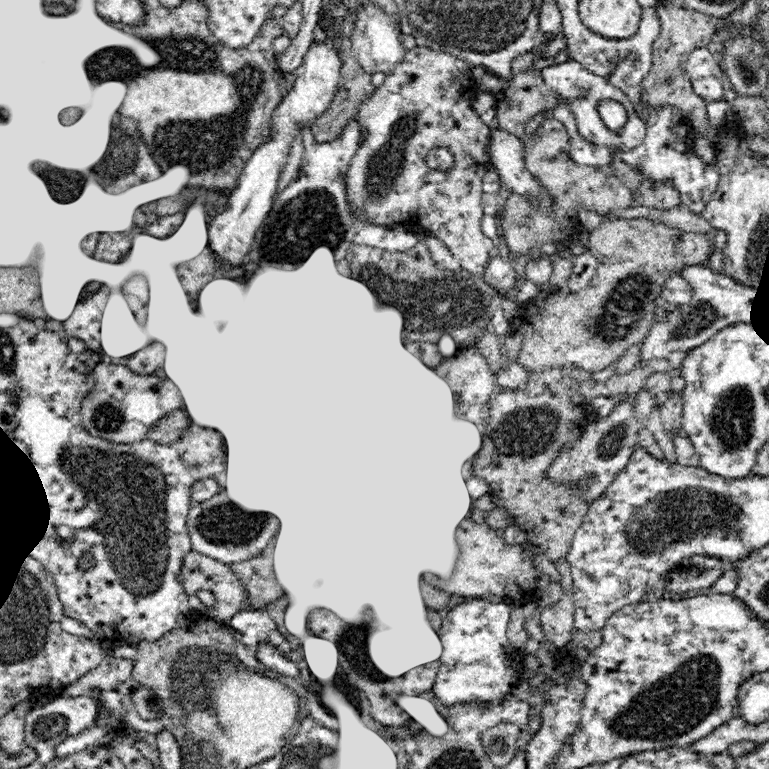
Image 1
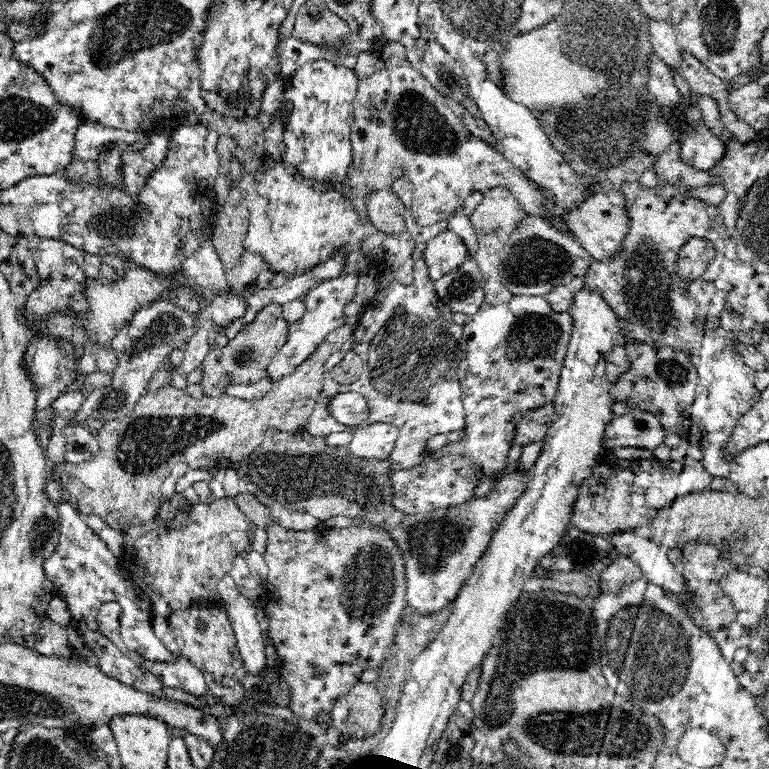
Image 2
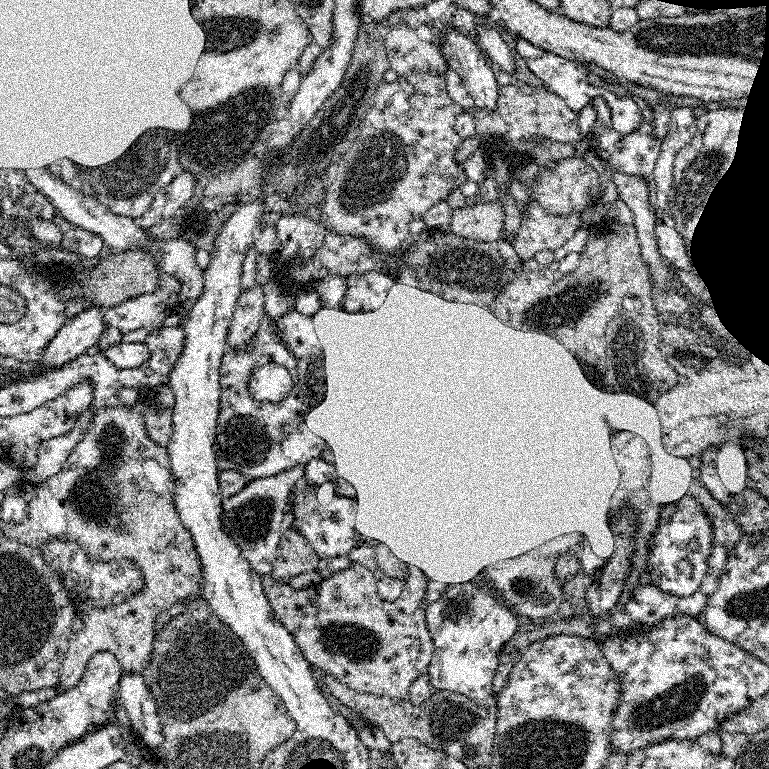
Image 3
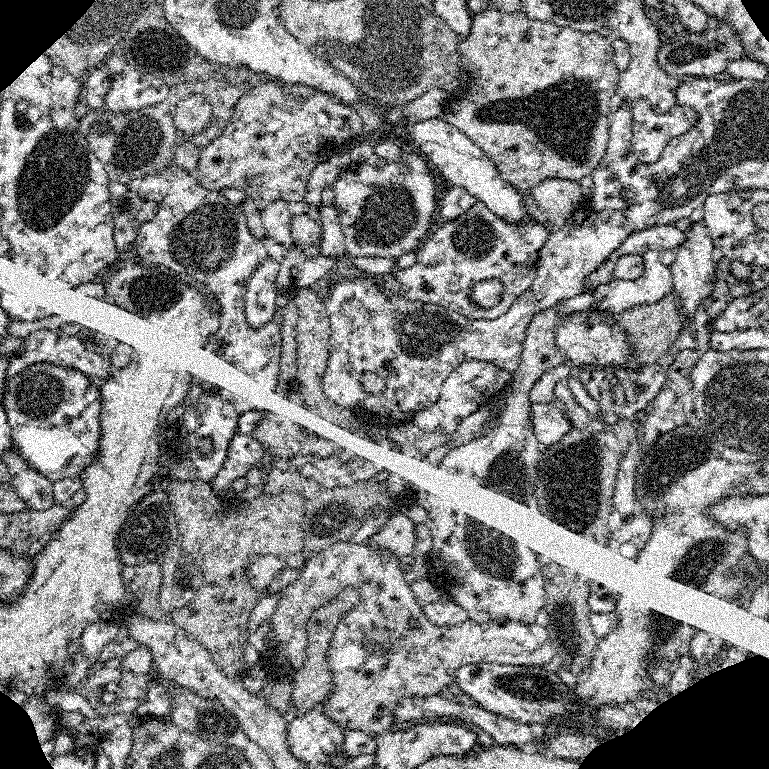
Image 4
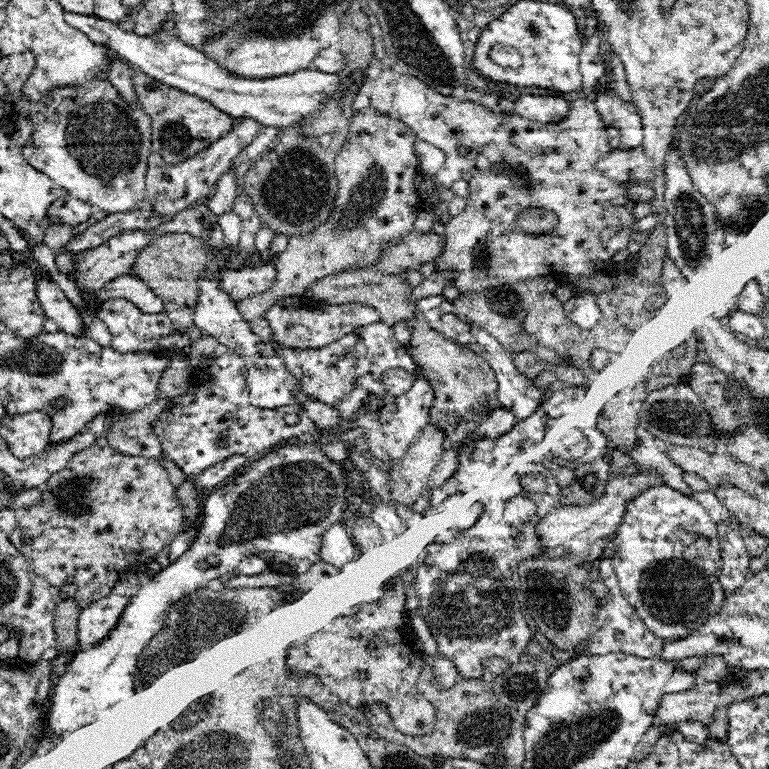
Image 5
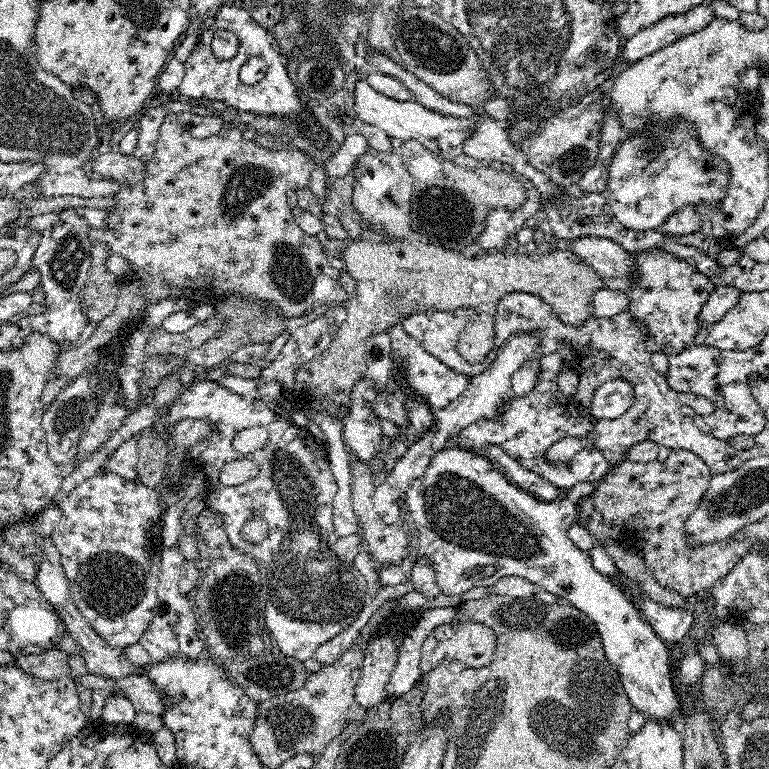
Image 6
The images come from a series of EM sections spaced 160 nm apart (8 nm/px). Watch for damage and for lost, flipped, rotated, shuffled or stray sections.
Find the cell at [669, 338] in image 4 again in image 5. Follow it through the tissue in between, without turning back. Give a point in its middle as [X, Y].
[171, 263]

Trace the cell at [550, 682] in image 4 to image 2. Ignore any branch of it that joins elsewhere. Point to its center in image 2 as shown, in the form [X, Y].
[241, 614]

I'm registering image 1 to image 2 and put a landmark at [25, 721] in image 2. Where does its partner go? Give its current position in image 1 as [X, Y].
[720, 10]

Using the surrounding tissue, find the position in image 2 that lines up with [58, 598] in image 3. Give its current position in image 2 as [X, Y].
[733, 226]

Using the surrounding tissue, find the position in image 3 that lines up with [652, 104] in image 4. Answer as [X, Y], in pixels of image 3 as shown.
[26, 451]

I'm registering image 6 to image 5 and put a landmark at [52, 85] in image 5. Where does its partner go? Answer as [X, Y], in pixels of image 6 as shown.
[705, 90]

